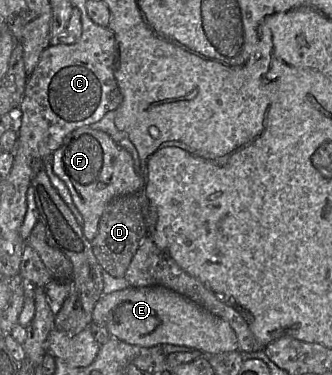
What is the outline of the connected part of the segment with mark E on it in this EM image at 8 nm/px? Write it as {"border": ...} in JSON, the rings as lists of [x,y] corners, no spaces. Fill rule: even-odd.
{"border":[[[129,286],[103,295],[93,308],[92,323],[106,328],[111,337],[140,347],[176,344],[210,354],[239,348],[237,336],[228,322],[163,286]]]}

